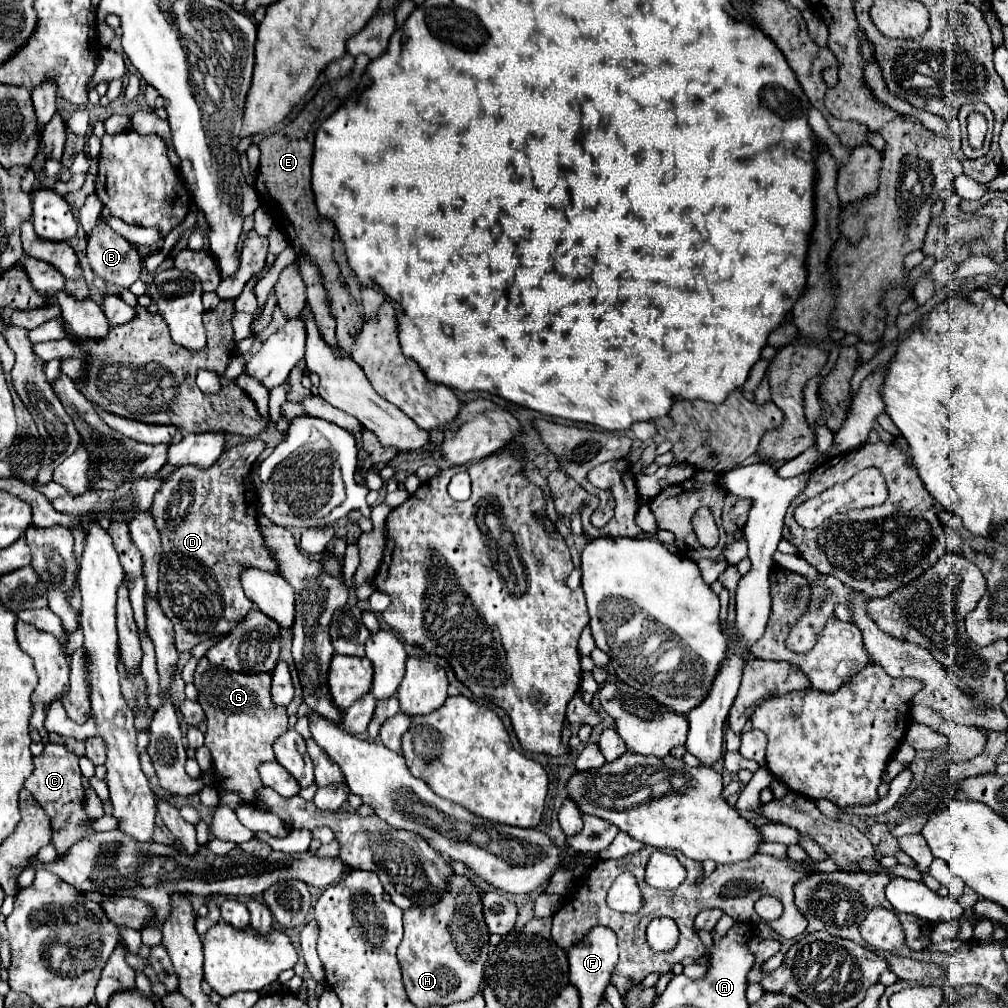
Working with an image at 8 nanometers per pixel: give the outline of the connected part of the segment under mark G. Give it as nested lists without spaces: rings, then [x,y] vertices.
[[[207,657],[199,659],[199,665],[195,669],[195,687],[199,691],[199,705],[205,711],[207,717],[207,731],[205,731],[205,745],[211,751],[213,757],[213,767],[215,767],[215,777],[217,785],[227,791],[235,791],[241,795],[245,803],[255,801],[255,791],[263,787],[257,765],[261,761],[273,761],[273,743],[275,739],[287,731],[287,711],[285,707],[277,707],[271,701],[271,673],[261,673],[261,675],[245,675],[245,673],[235,673],[225,667],[213,665]]]

